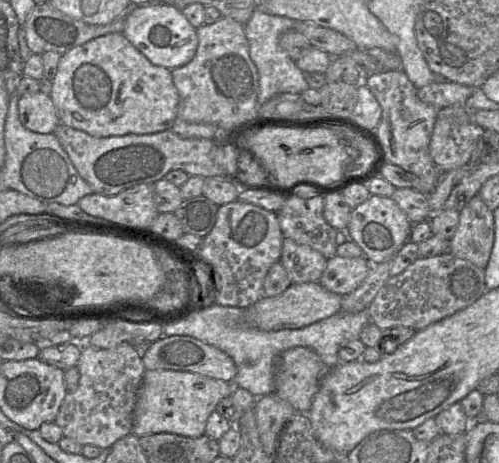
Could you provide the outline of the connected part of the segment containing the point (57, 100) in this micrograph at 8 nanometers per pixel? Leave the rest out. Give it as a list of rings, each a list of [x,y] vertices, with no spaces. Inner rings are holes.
[[[123,33],[95,38],[63,54],[51,98],[62,124],[95,137],[171,130],[179,105],[171,70],[152,64]]]

